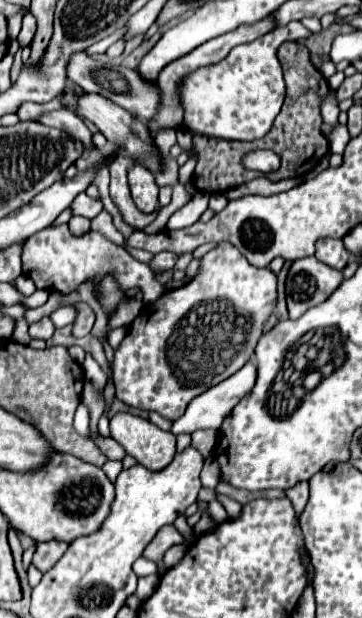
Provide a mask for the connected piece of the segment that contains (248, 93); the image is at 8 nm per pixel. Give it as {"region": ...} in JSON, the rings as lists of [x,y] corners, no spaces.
{"region":[[[291,22],[275,28],[251,44],[233,48],[219,64],[189,74],[181,84],[181,104],[185,110],[183,126],[205,136],[227,140],[253,142],[263,138],[279,114],[285,98],[285,82],[277,60],[277,48],[287,40],[303,40],[309,34],[311,32],[301,22]]]}

